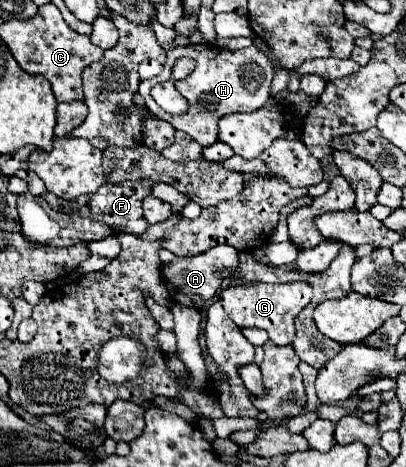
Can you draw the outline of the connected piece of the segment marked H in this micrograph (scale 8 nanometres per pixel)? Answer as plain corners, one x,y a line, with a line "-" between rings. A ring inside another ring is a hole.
190,44
190,46
168,50
162,74
152,78
152,80
142,80
138,86
138,92
146,100
146,106
156,116
164,118
166,122
172,124
174,130
182,130
184,134
192,136
194,140
198,140
198,144
202,144
206,148
206,146
218,142
218,120
222,116
236,114
236,112
254,112
254,110
266,106
270,102
272,76
274,76
274,66
270,64
270,60
262,52
256,50
254,44
250,48
242,48
242,50
234,50
234,52
216,48
212,44
198,44
198,46
-
182,56
196,60
194,72
188,78
174,82
174,86
182,94
182,98
188,100
188,112
168,114
154,102
154,98
150,96
150,90
158,82
170,80
170,70
172,70
174,60
178,60

